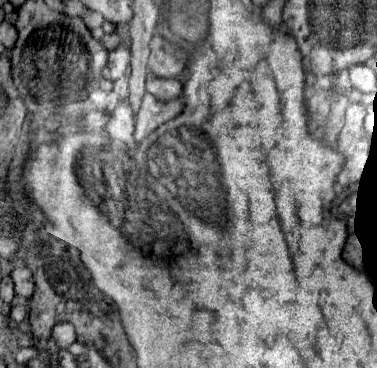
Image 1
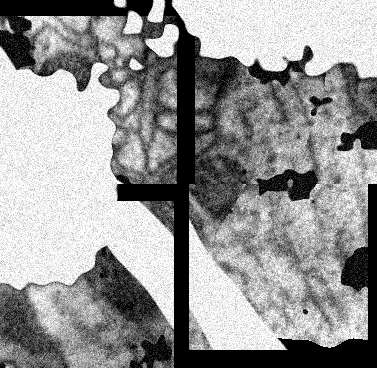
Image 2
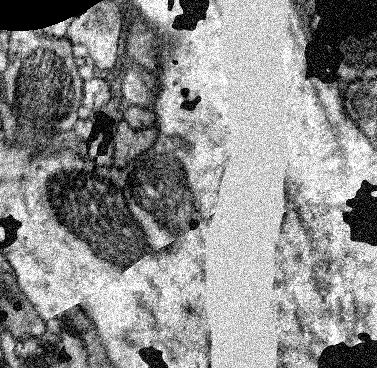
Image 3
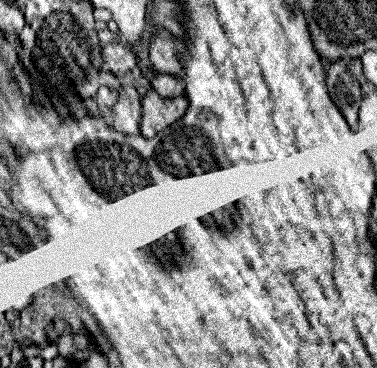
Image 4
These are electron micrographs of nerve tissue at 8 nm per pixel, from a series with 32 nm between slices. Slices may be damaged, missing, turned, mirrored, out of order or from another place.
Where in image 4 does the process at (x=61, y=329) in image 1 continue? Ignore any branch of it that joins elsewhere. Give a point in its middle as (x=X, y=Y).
(x=66, y=345)

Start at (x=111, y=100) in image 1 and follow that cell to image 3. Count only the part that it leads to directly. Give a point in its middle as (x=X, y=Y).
(x=84, y=130)

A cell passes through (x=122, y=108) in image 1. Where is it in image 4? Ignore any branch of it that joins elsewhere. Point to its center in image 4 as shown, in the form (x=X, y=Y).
(x=127, y=113)

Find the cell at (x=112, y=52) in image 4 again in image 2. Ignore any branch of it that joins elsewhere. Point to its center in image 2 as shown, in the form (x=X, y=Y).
(x=128, y=97)

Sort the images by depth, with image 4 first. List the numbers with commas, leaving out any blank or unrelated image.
4, 3, 2, 1

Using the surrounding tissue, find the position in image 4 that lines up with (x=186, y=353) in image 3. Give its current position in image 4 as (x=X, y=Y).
(x=200, y=364)

